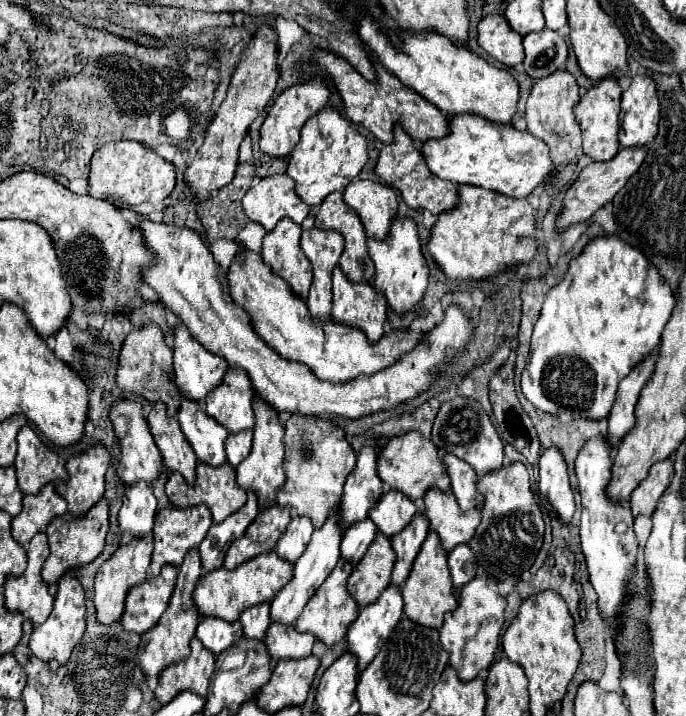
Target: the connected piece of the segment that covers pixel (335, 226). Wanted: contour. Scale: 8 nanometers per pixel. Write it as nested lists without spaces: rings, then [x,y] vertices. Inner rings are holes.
[[[331,192],[317,210],[317,226],[343,234],[345,250],[339,266],[353,282],[369,282],[375,274],[373,260],[367,252],[367,234],[359,216],[345,204],[343,192]]]

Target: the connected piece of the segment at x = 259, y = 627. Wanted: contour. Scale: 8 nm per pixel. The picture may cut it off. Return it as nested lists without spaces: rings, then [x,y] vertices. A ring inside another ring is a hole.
[[[257,604],[255,608],[247,608],[247,612],[243,612],[239,622],[241,622],[243,632],[245,632],[247,638],[263,640],[267,628],[271,624],[267,612],[269,612],[269,604]]]

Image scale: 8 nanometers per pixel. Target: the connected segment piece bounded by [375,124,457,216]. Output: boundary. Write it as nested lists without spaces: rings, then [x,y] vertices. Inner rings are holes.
[[[395,124],[393,128],[393,142],[383,144],[379,148],[379,158],[375,164],[375,174],[381,182],[389,184],[391,188],[397,188],[403,196],[403,200],[407,202],[407,206],[415,208],[415,210],[429,210],[431,214],[439,214],[443,210],[449,210],[457,204],[457,184],[447,182],[437,178],[427,164],[423,162],[417,144],[413,142],[411,136],[405,134],[405,130],[401,128],[401,124]]]

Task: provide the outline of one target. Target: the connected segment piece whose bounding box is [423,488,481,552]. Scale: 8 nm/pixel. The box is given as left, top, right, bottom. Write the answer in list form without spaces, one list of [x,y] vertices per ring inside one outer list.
[[[431,488],[425,498],[425,518],[429,520],[429,528],[439,534],[441,546],[451,552],[457,544],[469,542],[475,534],[475,528],[479,526],[479,512],[467,510],[463,512],[451,492],[441,492],[437,488]]]

